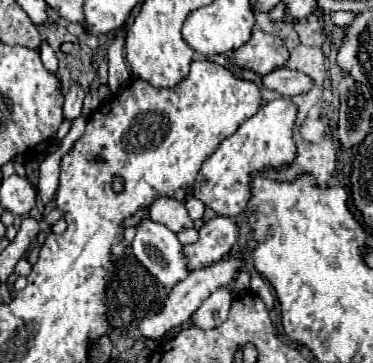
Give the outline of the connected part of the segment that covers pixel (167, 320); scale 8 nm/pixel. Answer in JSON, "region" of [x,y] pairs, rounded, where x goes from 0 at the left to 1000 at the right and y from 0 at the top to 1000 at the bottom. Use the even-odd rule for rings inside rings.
{"region":[[[609,711],[609,716],[592,716],[592,722],[566,727],[566,733],[555,733],[555,738],[517,744],[496,771],[485,771],[485,777],[453,804],[453,815],[448,815],[448,826],[442,826],[442,843],[437,843],[437,854],[432,854],[426,865],[394,871],[394,876],[383,876],[383,882],[373,887],[378,920],[383,920],[389,931],[416,931],[416,937],[421,937],[421,931],[432,931],[442,915],[453,915],[458,904],[485,898],[491,887],[501,887],[501,882],[517,871],[517,860],[539,843],[539,832],[544,832],[550,821],[560,821],[587,788],[609,788],[609,782],[625,771],[625,760],[630,760],[630,749],[641,744],[641,733],[646,733],[646,716],[619,716],[619,711]]]}

